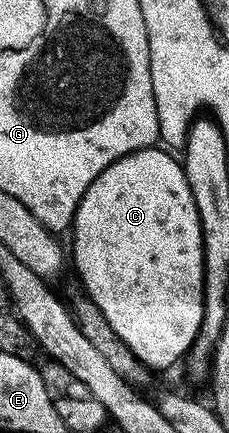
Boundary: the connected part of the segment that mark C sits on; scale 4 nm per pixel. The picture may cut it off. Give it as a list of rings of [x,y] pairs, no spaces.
[[[164,148],[135,150],[110,164],[86,188],[70,227],[70,258],[76,261],[79,281],[122,344],[156,372],[187,355],[204,315],[203,234],[198,208],[183,165],[167,153],[171,154]]]

